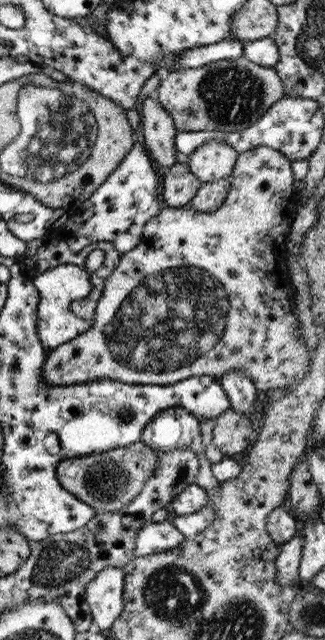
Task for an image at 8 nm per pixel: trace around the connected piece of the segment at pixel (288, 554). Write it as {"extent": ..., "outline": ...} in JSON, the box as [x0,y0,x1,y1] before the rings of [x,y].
{"extent":[276,525,305,586],"outline":[[[300,525],[295,537],[280,545],[280,551],[276,558],[276,566],[278,567],[276,581],[281,586],[300,584],[298,570],[302,557],[303,538],[305,538],[305,533]]]}

